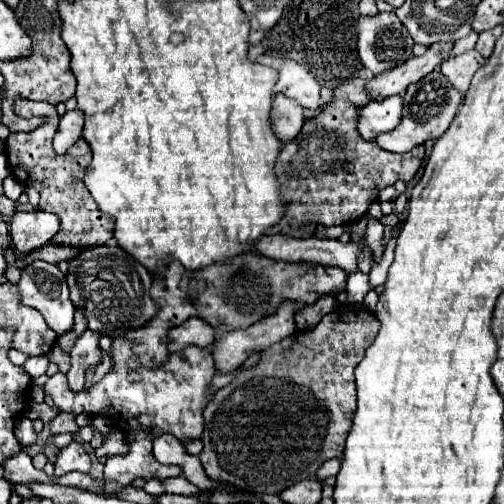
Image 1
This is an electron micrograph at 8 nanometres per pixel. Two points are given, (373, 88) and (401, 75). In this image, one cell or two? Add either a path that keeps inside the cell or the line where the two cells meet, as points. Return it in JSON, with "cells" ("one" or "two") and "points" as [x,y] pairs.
{"cells":"one","points":[[387,82]]}

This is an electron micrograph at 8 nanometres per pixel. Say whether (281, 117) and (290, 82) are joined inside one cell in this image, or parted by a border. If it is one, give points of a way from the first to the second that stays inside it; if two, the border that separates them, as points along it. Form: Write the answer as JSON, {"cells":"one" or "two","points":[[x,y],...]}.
{"cells":"two","points":[[276,94],[284,93],[286,96],[292,97],[294,100],[297,100],[301,105],[303,105],[305,109]]}

